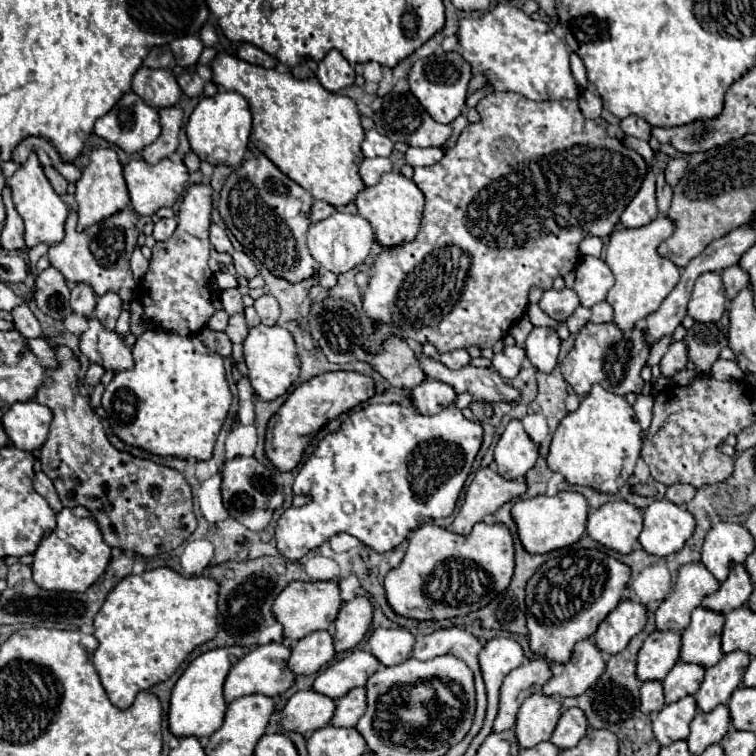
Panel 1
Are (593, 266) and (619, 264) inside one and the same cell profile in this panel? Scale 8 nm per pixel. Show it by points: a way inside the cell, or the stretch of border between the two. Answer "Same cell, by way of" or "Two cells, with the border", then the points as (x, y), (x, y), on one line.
Two cells, with the border (603, 257), (606, 265), (610, 267), (610, 271), (614, 274), (615, 279), (614, 286), (606, 295), (606, 300)

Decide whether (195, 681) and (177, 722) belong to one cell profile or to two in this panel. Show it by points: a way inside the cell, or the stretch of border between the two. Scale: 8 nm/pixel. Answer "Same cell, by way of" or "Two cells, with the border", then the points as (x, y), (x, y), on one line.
Same cell, by way of (178, 723)

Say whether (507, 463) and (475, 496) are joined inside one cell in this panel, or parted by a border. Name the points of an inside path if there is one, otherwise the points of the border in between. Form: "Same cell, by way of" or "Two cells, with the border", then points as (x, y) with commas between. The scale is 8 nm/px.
Two cells, with the border (494, 465), (497, 466), (498, 473), (502, 475), (502, 477), (505, 477), (506, 479), (514, 480), (518, 479), (518, 477), (525, 476)

